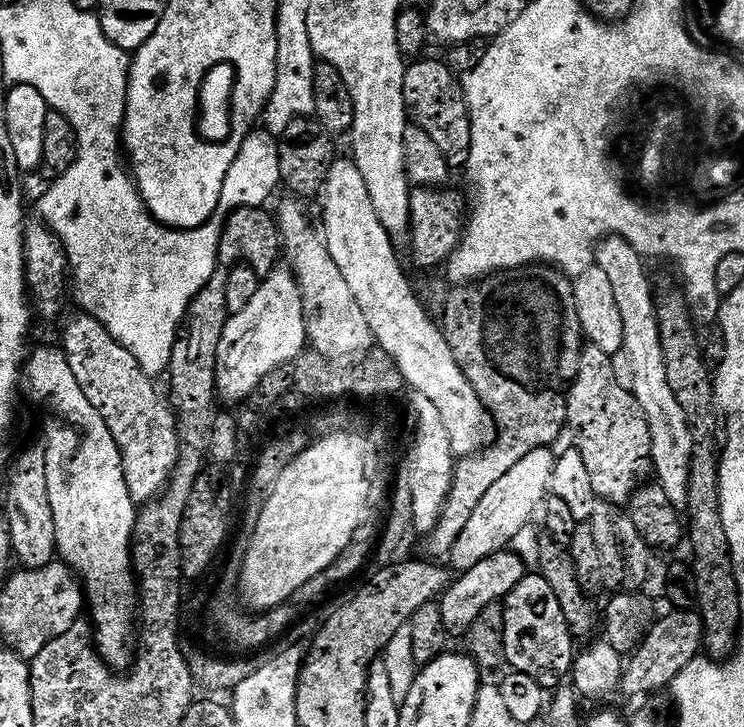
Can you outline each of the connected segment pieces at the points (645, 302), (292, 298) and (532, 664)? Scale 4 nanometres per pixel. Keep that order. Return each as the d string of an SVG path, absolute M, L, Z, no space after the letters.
M610 236L597 244L594 264L604 271L606 278L610 278L610 286L614 286L614 300L623 326L622 348L641 386L636 394L639 399L648 398L650 404L644 412L644 421L651 440L649 459L654 474L656 472L658 476L658 486L671 505L682 508L688 501L689 470L695 455L695 443L687 433L689 425L665 378L664 349L660 346L660 327L656 325L652 284L648 281L648 272L640 256L641 253L631 244L617 236Z
M275 270L263 277L257 292L240 313L229 315L218 342L215 391L221 400L247 401L258 385L265 383L275 368L291 365L306 348L304 308L296 277L291 271Z
M525 574L503 601L504 659L513 673L529 675L544 690L561 687L560 676L567 677L574 660L574 637L568 629L554 590L539 574Z

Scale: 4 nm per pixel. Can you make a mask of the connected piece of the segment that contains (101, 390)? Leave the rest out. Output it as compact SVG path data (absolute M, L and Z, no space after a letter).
M87 314L80 315L64 332L62 351L71 366L71 373L78 382L83 396L93 406L95 413L102 417L120 452L121 468L131 500L138 506L153 501L166 488L179 452L179 438L176 419L170 406L156 394L151 377L145 375L130 354L99 320Z

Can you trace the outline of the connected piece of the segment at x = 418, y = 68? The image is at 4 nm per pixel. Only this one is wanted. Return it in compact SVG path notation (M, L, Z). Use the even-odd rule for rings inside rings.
M422 60L412 63L405 69L403 76L403 102L409 121L434 139L450 136L455 142L455 150L463 153L471 144L471 123L467 121L467 105L457 77L451 70L436 60Z

